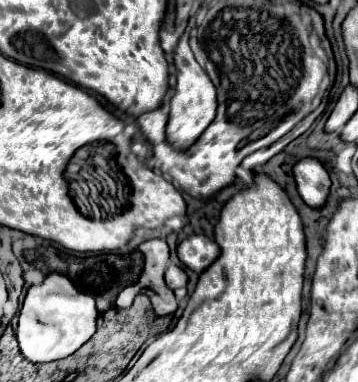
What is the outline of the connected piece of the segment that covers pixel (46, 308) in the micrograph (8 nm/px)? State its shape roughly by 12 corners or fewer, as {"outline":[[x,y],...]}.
{"outline":[[62,274],[30,286],[16,338],[30,362],[74,354],[96,332],[94,298]]}

